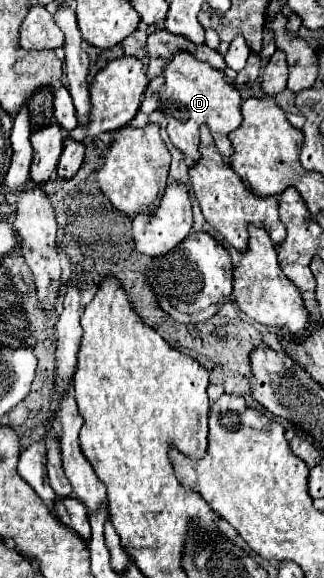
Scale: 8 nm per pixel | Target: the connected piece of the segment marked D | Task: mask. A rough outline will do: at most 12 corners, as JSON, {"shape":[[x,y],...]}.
{"shape":[[175,55],[161,111],[171,143],[199,161],[207,125],[223,159],[243,121],[221,71]]}

